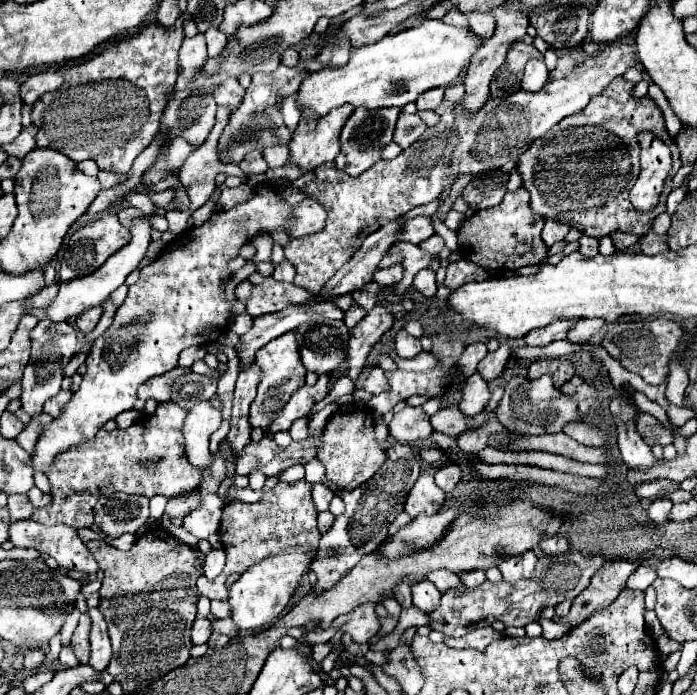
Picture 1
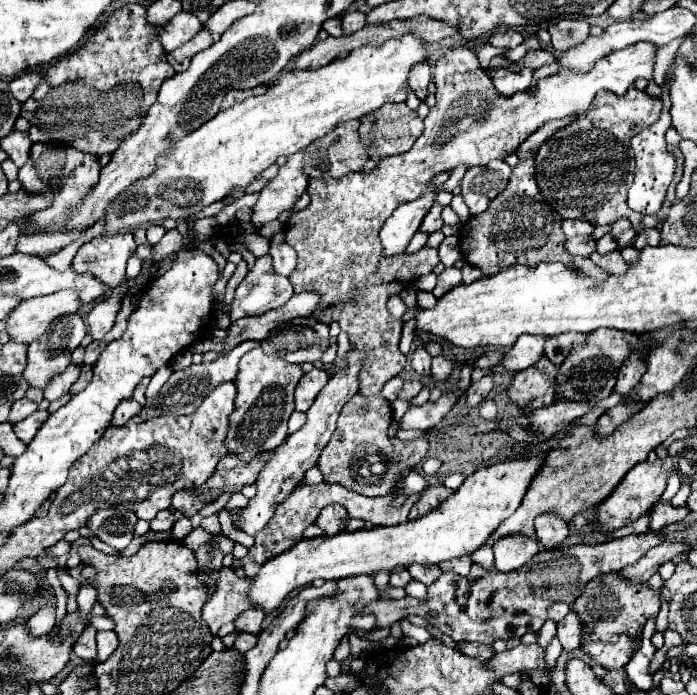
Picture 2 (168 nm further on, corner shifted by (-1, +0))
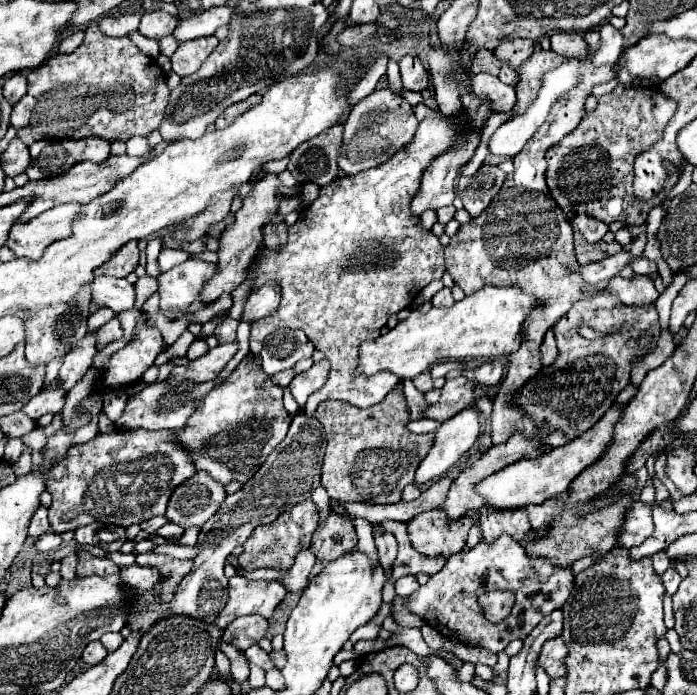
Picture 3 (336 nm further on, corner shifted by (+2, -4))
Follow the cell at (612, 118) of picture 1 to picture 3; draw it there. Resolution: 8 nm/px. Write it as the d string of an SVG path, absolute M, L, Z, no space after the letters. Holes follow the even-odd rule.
M642 84L634 86L616 86L614 92L598 98L598 108L588 112L578 128L568 134L562 142L546 152L548 160L548 188L566 214L588 214L606 224L620 220L630 226L640 226L646 222L648 212L664 200L672 190L672 176L676 168L666 162L668 182L660 196L650 202L638 202L634 198L634 158L654 146L662 138L666 122L674 116L674 100L666 98L658 88L646 88Z

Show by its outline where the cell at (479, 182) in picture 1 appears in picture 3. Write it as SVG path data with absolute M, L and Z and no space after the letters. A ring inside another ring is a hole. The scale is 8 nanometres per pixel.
M486 164L474 176L458 178L456 194L460 196L460 200L464 202L464 208L472 218L478 216L490 204L490 200L502 188L504 178L506 174L498 166L486 166Z

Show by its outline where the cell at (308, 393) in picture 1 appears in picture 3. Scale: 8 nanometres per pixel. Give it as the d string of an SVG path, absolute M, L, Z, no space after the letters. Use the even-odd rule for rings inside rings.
M324 358L324 360L316 362L310 370L298 374L298 376L292 380L292 384L288 386L290 392L292 392L292 396L294 396L294 400L296 400L300 406L304 406L306 400L308 400L308 396L324 386L324 382L326 382L326 378L328 378L328 372L330 372L330 362Z

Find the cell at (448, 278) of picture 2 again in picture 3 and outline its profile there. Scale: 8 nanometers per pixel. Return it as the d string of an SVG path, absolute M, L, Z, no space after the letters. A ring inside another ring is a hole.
M442 288L434 298L432 298L432 306L436 308L450 308L454 304L454 298L452 298L452 292L448 288Z

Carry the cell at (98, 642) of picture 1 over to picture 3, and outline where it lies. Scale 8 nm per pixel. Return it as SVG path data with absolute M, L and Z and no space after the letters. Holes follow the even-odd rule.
M119 632L116 633L106 633L102 638L100 638L100 642L104 644L104 648L108 650L108 652L114 652L114 650L118 650L120 648L120 644L122 644L122 634Z

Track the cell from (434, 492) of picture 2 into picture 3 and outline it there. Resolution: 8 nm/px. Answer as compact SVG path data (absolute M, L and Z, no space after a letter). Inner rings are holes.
M444 510L422 512L408 522L408 536L414 550L418 550L426 558L450 558L466 550L466 538L472 520L454 520L448 522Z

